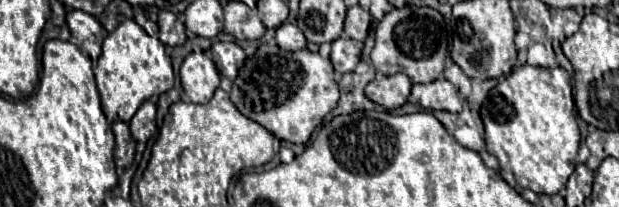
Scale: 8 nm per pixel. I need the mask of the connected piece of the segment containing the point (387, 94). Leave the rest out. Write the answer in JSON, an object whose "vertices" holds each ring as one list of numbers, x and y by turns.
{"vertices":[[393,74,393,76,377,76,373,82,367,84,365,94,375,104,381,104,387,110,401,108,409,94,411,94,411,80,405,74]]}

